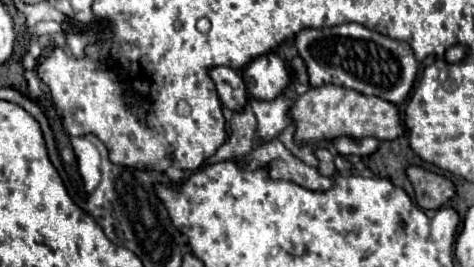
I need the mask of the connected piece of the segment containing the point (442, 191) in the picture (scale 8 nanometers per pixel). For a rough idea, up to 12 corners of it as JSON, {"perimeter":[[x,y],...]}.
{"perimeter":[[416,165],[406,175],[422,209],[440,209],[456,195],[444,175]]}

